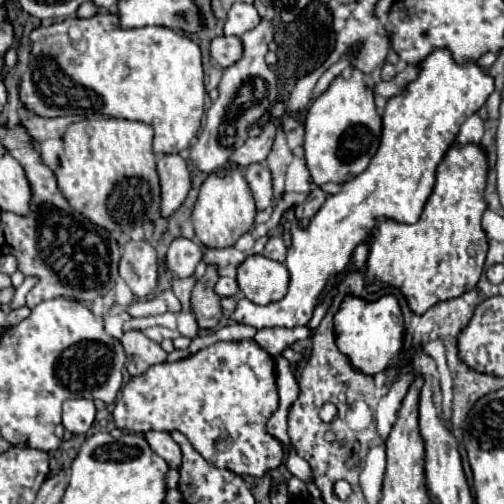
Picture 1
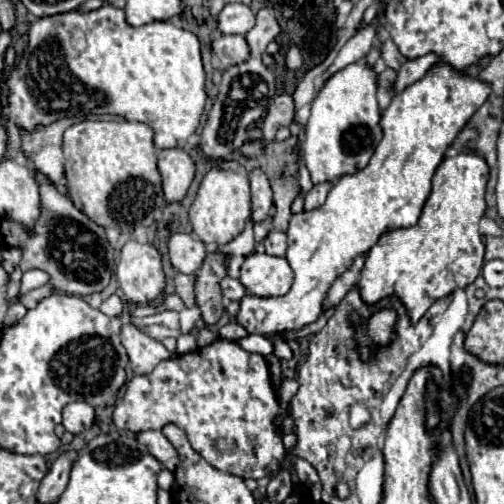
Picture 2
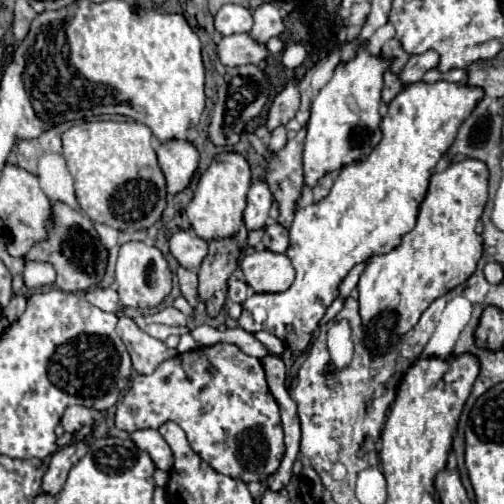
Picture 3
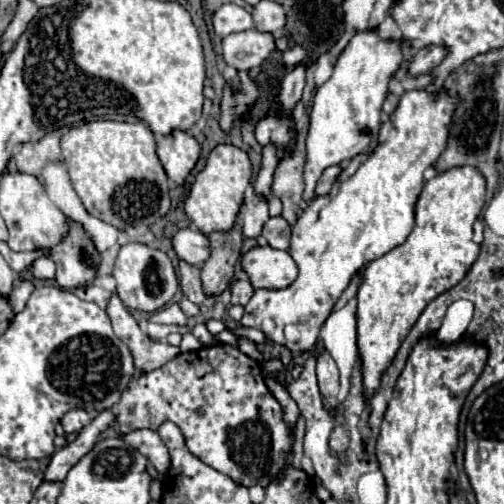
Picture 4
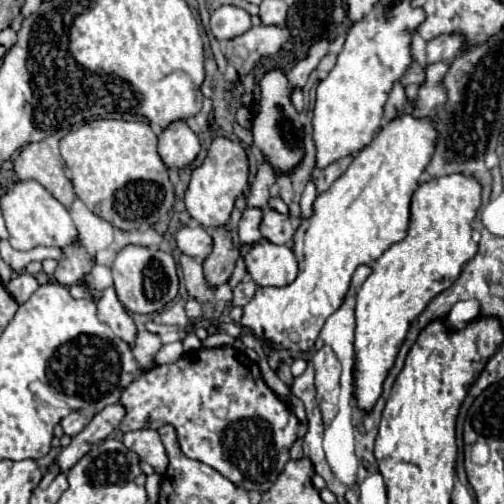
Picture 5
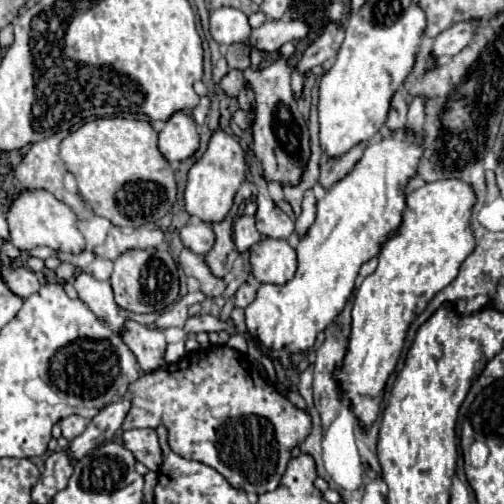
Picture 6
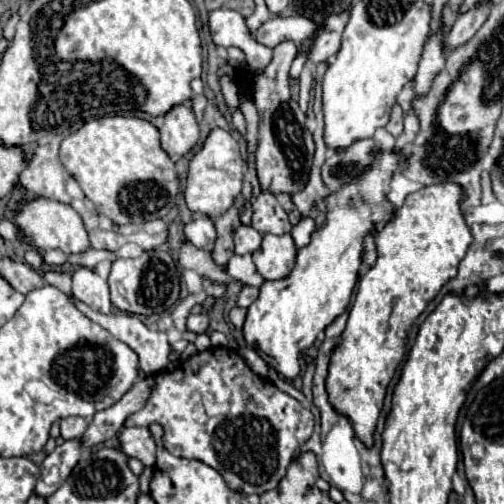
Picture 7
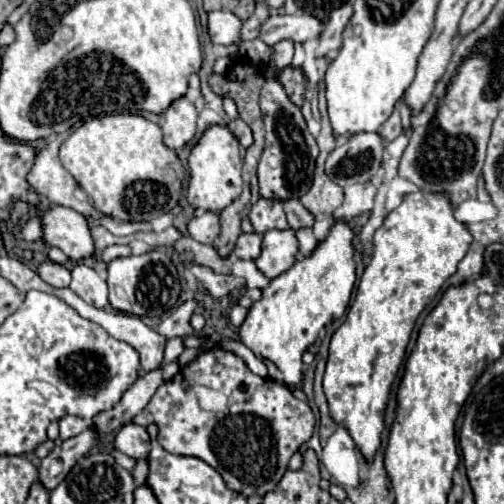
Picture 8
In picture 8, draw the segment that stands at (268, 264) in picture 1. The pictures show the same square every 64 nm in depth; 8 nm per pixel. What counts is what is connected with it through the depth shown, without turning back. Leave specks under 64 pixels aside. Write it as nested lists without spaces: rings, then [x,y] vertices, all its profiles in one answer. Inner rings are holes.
[[[292,228],[268,230],[262,238],[262,254],[254,262],[264,276],[276,278],[288,268],[292,268],[296,256],[298,256],[298,240]]]

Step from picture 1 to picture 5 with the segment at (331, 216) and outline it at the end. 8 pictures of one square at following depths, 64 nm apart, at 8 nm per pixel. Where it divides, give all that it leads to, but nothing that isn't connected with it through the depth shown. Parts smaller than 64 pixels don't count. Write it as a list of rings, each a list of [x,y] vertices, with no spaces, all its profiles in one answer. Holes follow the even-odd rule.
[[[410,112],[400,114],[394,122],[386,124],[378,136],[358,152],[354,162],[348,170],[328,188],[322,192],[314,202],[314,216],[310,220],[302,220],[300,228],[294,236],[294,254],[298,258],[298,276],[292,284],[284,288],[258,288],[252,302],[244,306],[242,326],[248,326],[258,338],[270,342],[274,348],[286,350],[310,350],[328,320],[334,314],[348,294],[350,280],[354,270],[360,264],[372,264],[382,252],[386,252],[396,240],[404,238],[408,230],[408,216],[410,216],[410,198],[412,192],[418,188],[418,178],[424,172],[428,160],[432,158],[432,148],[436,144],[436,130],[432,118],[416,120]],[[290,330],[298,336],[298,340],[290,340]]]

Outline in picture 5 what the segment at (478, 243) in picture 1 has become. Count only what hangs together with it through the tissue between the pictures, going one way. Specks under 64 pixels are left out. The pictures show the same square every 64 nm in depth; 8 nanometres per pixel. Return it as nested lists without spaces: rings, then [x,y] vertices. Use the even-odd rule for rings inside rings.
[[[442,176],[418,186],[410,200],[410,224],[406,238],[392,244],[374,264],[372,274],[356,294],[354,328],[354,398],[358,408],[372,412],[382,394],[382,384],[394,366],[410,322],[426,304],[450,288],[464,264],[476,256],[472,220],[480,206],[482,188],[470,176]]]

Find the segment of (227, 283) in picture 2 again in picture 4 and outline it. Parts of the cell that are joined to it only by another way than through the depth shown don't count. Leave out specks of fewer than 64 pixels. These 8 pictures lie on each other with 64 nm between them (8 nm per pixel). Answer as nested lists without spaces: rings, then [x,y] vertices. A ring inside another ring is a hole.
[[[238,280],[234,286],[232,286],[232,304],[242,304],[246,306],[248,300],[252,298],[254,294],[254,288],[250,284],[250,280]]]

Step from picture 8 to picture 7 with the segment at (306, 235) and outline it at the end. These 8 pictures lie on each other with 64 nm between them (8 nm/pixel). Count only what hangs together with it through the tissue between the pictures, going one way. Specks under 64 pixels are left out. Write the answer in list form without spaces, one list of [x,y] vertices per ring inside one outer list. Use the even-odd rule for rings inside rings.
[[[310,218],[300,220],[300,224],[296,224],[296,226],[292,228],[292,238],[294,238],[296,246],[298,246],[298,248],[308,246],[312,232],[314,232],[314,220],[310,220]]]

